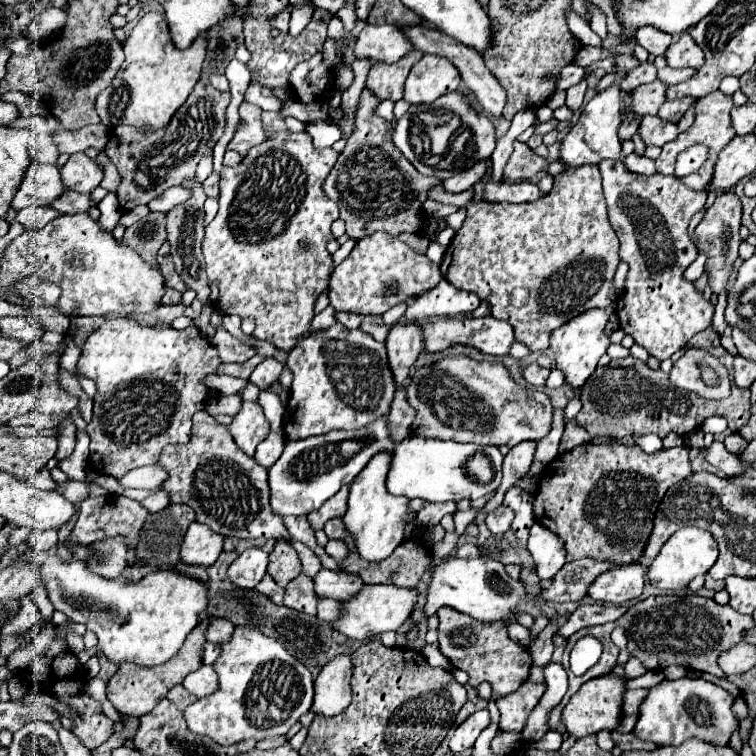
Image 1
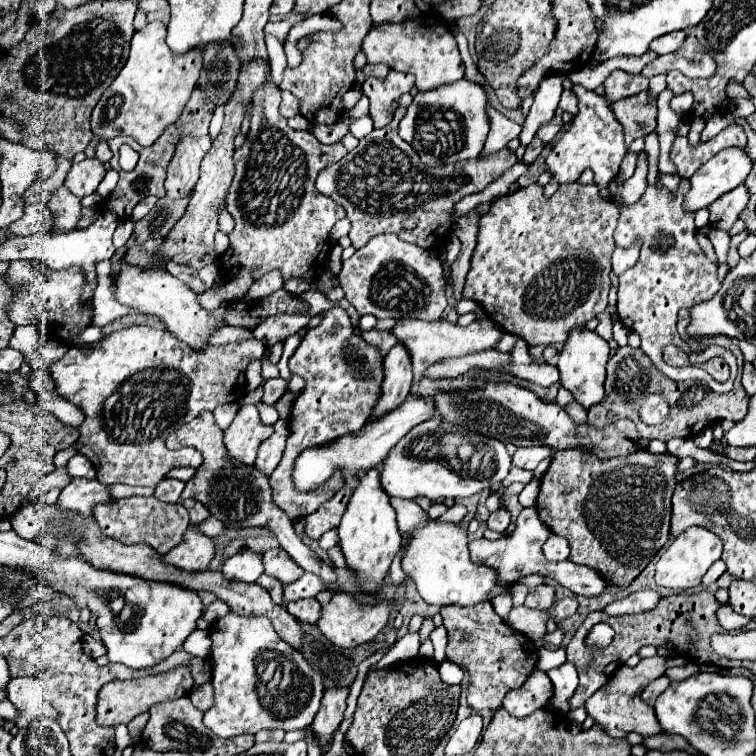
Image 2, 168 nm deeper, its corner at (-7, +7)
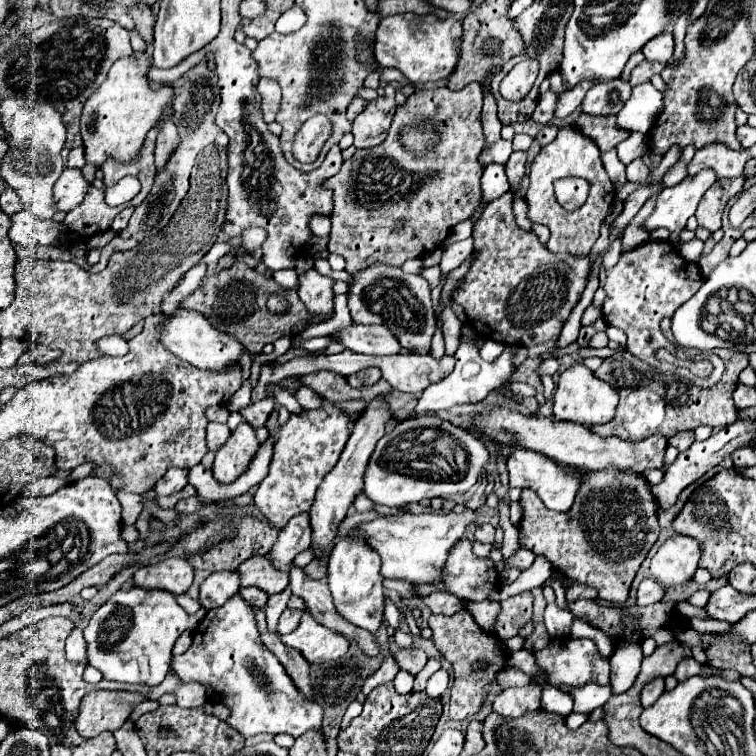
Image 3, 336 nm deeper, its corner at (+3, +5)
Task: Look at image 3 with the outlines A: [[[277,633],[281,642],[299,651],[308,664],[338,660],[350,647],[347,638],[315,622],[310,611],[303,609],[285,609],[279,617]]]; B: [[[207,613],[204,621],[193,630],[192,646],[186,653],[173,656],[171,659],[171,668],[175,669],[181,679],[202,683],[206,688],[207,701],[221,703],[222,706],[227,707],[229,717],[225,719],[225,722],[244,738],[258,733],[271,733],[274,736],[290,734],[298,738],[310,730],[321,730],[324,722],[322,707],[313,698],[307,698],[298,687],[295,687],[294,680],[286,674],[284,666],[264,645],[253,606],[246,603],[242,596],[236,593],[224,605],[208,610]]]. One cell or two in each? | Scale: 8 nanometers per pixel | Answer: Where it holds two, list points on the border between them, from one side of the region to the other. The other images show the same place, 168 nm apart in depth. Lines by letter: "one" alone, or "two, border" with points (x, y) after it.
A: two, border (305, 610), (297, 625), (290, 632), (280, 635)
B: one

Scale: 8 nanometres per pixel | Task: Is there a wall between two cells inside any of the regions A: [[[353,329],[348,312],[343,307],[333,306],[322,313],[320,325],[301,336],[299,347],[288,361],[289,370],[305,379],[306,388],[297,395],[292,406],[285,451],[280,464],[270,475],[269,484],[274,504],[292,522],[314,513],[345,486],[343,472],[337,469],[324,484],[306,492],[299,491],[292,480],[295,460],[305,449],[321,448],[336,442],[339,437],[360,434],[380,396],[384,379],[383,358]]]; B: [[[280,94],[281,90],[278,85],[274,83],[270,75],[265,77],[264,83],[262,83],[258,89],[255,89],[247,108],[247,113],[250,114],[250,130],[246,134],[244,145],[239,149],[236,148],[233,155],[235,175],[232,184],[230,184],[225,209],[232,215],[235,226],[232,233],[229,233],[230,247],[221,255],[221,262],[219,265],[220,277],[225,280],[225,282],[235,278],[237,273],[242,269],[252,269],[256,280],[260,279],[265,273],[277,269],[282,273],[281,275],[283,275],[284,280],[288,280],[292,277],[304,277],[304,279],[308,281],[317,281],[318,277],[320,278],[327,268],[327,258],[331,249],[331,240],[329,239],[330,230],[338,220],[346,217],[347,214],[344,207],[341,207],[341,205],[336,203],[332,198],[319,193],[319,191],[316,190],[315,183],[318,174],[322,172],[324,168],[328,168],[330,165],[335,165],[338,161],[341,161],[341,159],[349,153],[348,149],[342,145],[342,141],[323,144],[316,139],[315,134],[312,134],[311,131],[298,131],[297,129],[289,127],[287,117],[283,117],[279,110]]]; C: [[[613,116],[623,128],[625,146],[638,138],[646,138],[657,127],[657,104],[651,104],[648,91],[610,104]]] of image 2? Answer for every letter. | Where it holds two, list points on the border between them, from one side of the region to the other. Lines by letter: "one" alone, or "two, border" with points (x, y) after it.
A: one
B: one
C: one

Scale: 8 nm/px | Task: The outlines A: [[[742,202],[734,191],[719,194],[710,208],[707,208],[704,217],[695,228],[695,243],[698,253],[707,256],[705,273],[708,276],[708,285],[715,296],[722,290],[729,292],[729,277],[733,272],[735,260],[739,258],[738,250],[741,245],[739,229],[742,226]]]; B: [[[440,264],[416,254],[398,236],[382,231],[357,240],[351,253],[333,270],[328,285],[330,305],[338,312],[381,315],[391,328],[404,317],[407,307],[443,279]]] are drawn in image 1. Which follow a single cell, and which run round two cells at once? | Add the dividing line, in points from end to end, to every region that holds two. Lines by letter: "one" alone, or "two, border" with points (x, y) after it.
A: one
B: two, border (417, 295), (409, 296), (381, 315)

